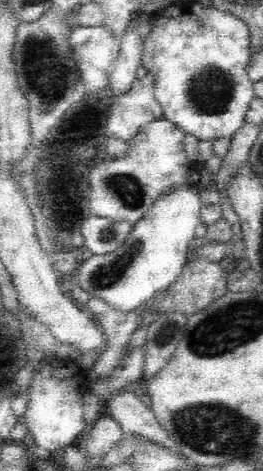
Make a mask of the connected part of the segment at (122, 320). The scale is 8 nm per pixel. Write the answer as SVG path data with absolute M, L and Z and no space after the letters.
M90 297L84 309L93 314L93 322L101 326L103 334L107 337L105 351L102 356L96 357L92 368L98 376L109 376L121 360L133 331L138 328L145 314L145 305L123 312L111 308L97 297Z

